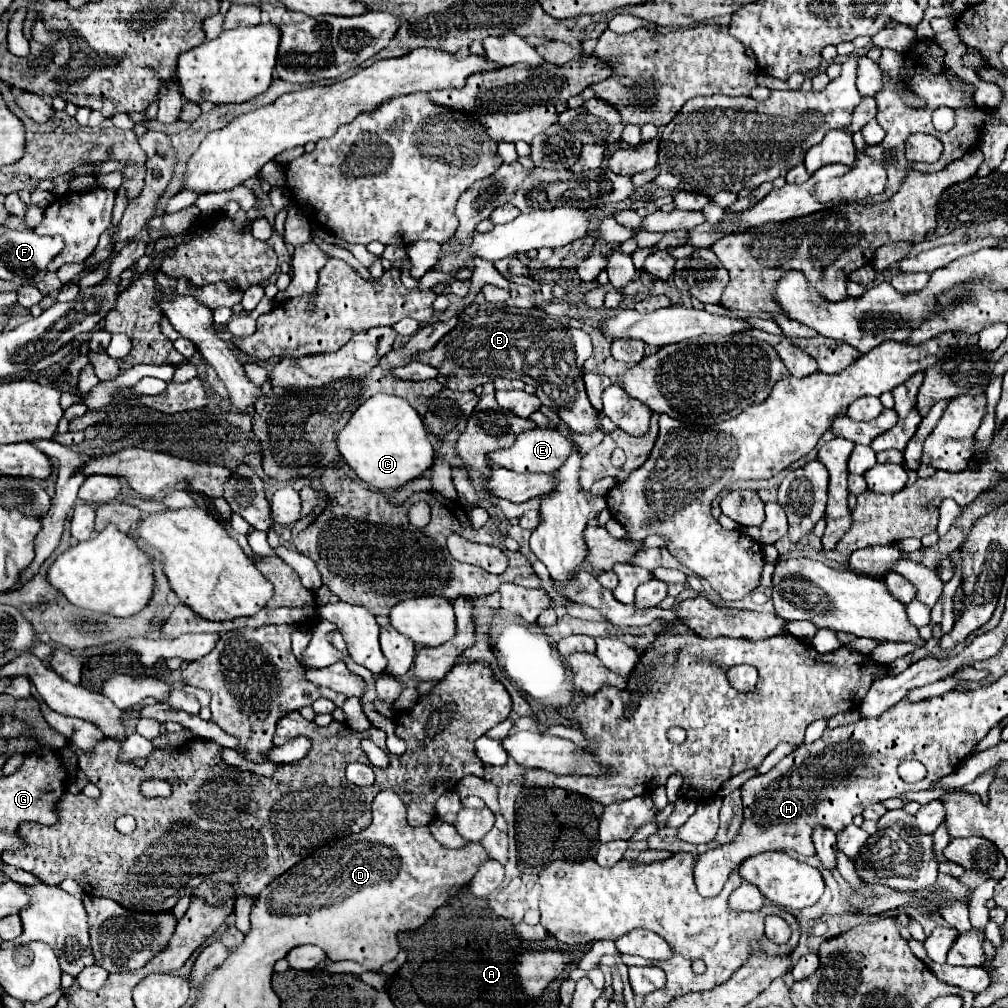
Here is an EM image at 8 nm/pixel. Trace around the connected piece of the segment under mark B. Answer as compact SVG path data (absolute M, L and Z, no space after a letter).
M500 308L486 310L482 314L476 314L472 318L460 320L454 330L450 330L440 342L426 352L418 352L414 356L416 362L430 364L438 368L440 374L446 376L446 386L450 390L474 390L476 386L484 382L492 382L494 378L522 378L526 384L532 384L536 388L536 394L540 402L548 408L552 408L558 418L576 434L592 434L598 430L598 412L590 404L582 380L582 366L592 354L592 340L590 336L570 324L570 320L564 318L532 318L532 316L522 316L522 314L512 314Z

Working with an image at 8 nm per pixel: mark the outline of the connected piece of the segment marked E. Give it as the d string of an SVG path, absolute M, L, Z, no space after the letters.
M534 428L534 430L518 434L510 448L490 452L488 460L494 466L502 466L502 468L508 468L508 470L514 470L514 472L530 472L530 474L546 472L548 474L548 472L558 470L560 464L566 462L566 456L570 456L572 448L574 446L572 446L570 436L562 436L558 430L552 430L552 428L546 428L546 430Z

